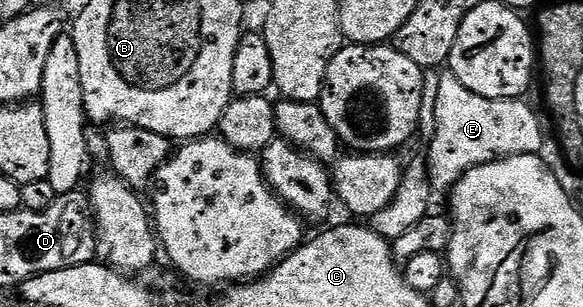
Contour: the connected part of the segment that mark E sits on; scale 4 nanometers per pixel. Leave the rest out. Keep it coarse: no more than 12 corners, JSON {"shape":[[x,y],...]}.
{"shape":[[440,74],[428,177],[447,194],[503,157],[539,154],[527,100],[486,99]]}

